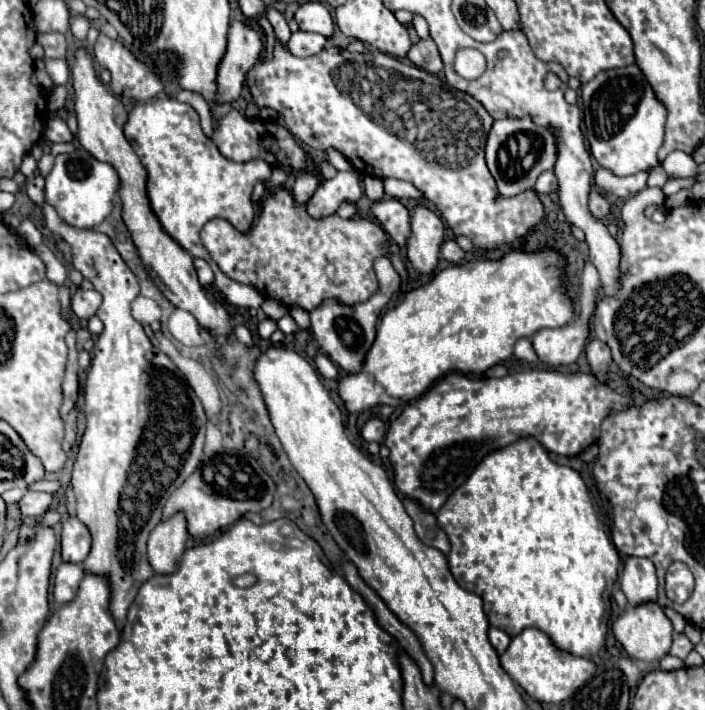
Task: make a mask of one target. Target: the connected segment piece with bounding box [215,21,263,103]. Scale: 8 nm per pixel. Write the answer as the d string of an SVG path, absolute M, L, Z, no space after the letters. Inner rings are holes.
M231 21L227 53L221 59L217 73L217 99L215 103L235 101L241 95L249 69L257 63L263 49L261 33L243 21Z

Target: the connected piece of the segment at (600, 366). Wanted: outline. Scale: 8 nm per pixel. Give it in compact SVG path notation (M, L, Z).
M591 339L585 347L585 353L587 353L587 361L593 369L593 373L603 373L609 369L609 363L611 363L611 351L609 347L599 341L599 339Z

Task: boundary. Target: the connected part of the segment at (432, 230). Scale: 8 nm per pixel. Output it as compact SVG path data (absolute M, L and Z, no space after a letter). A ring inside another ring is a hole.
M425 205L415 207L415 211L411 213L411 237L407 241L407 259L417 273L431 275L435 271L437 261L439 261L439 247L443 243L443 231L445 231L445 227L437 213L427 209Z

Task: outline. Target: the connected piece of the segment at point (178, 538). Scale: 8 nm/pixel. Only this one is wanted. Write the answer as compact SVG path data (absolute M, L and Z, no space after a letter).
M183 511L163 519L149 535L147 557L155 573L173 573L179 567L189 533Z

